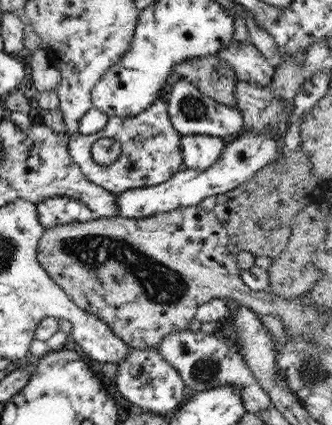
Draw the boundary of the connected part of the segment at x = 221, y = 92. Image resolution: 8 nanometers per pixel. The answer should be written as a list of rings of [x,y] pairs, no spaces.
[[[215,56],[188,58],[176,64],[172,72],[190,82],[213,102],[237,109],[233,96],[236,82],[234,71],[222,59]]]

